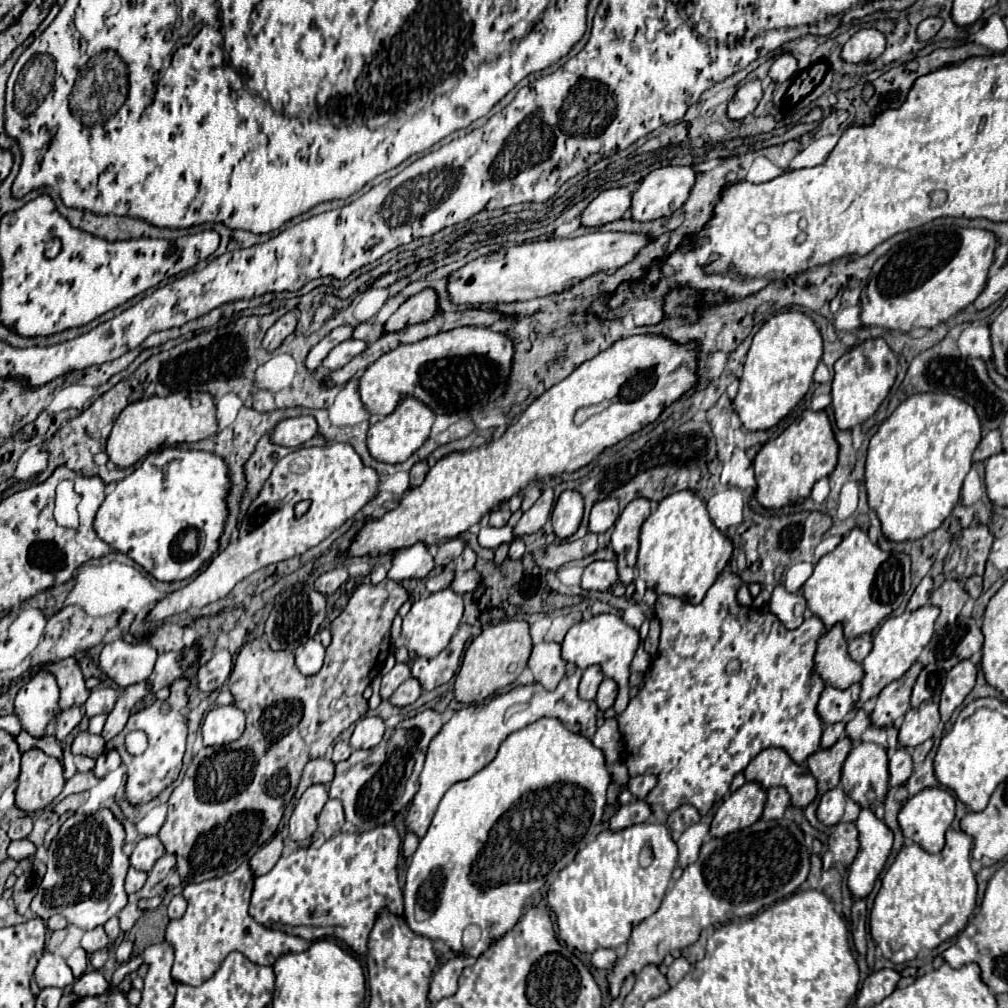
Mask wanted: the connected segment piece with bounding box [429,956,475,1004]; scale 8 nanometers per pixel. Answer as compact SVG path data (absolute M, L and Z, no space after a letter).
M455 956L447 964L443 964L433 974L433 980L431 980L431 992L429 992L431 1004L437 1004L439 1000L453 996L457 992L457 980L459 980L463 968L471 966L473 962L475 962L473 956Z

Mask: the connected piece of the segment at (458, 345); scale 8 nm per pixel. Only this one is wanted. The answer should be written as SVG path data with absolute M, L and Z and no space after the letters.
M475 326L453 328L449 332L441 332L413 344L399 344L395 350L383 354L379 360L367 366L367 370L359 376L359 396L365 410L371 416L391 414L399 404L399 400L407 394L423 400L437 414L469 416L471 412L481 410L501 398L511 370L511 356L513 356L513 342L501 332L493 332L489 328L475 328Z

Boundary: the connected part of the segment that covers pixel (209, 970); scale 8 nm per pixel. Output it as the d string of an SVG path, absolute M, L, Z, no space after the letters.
M243 862L233 872L225 872L219 878L185 886L183 896L189 904L187 912L183 918L171 920L171 924L165 930L167 942L171 942L175 948L175 962L171 970L175 982L189 986L203 984L221 968L221 962L231 952L241 952L253 964L271 966L277 960L277 956L285 952L303 952L309 948L309 942L305 938L265 928L249 916L251 888L253 872L249 870L247 862Z

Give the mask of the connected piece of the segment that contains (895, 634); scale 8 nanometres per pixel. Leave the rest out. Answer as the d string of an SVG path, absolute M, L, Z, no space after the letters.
M925 604L915 612L907 610L901 616L891 616L881 624L881 628L877 630L873 638L873 650L863 660L863 670L865 670L865 676L861 680L863 690L861 690L861 698L855 710L859 710L863 702L867 702L871 696L877 696L889 682L899 680L917 662L919 654L923 652L923 648L929 644L933 636L933 622L937 616L939 616L939 608Z

